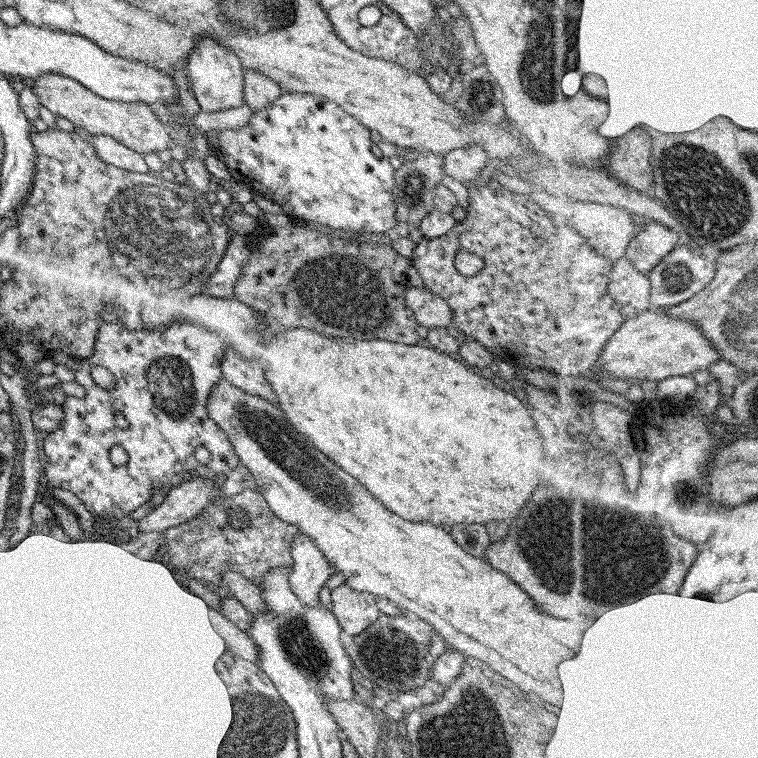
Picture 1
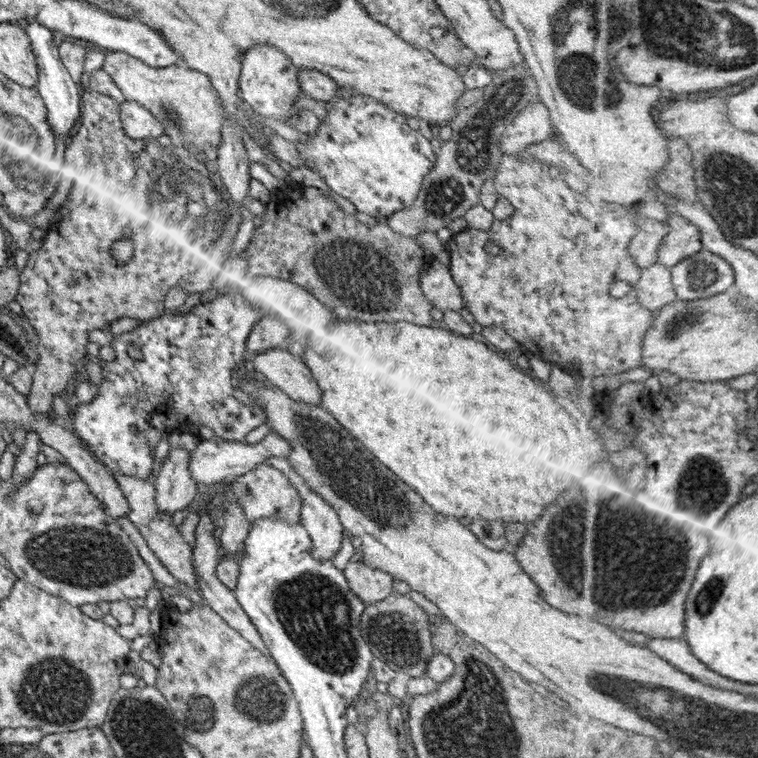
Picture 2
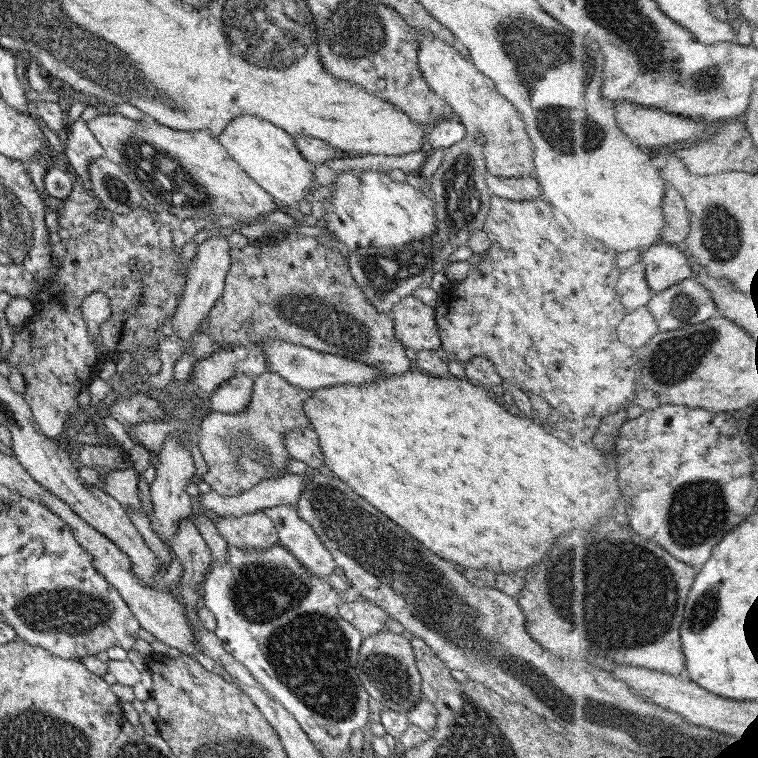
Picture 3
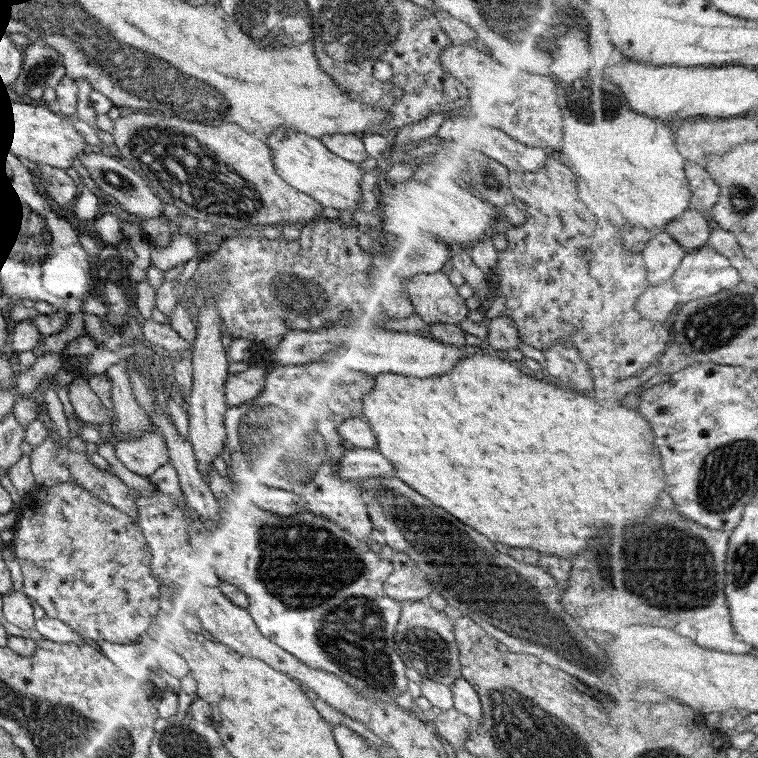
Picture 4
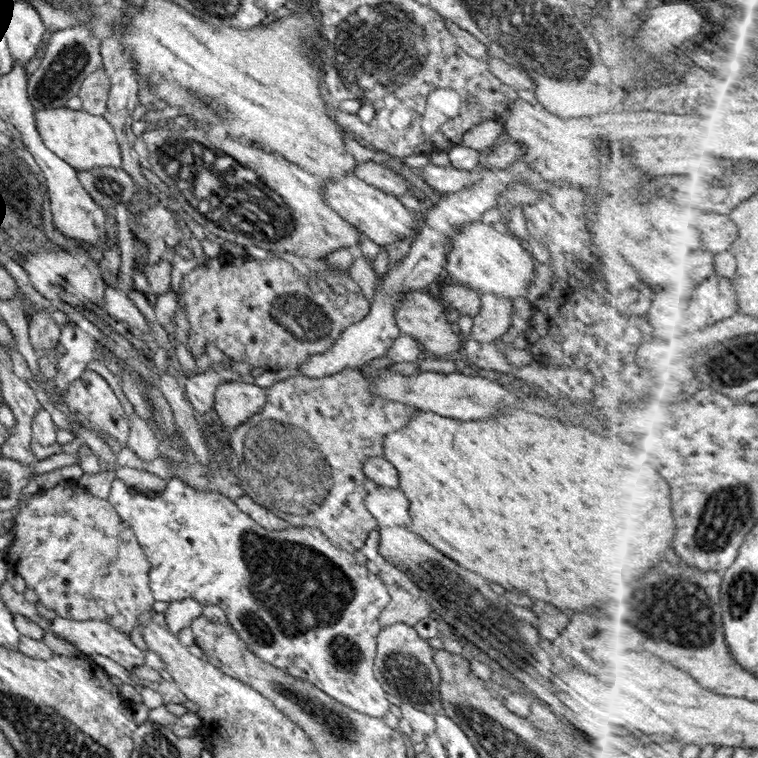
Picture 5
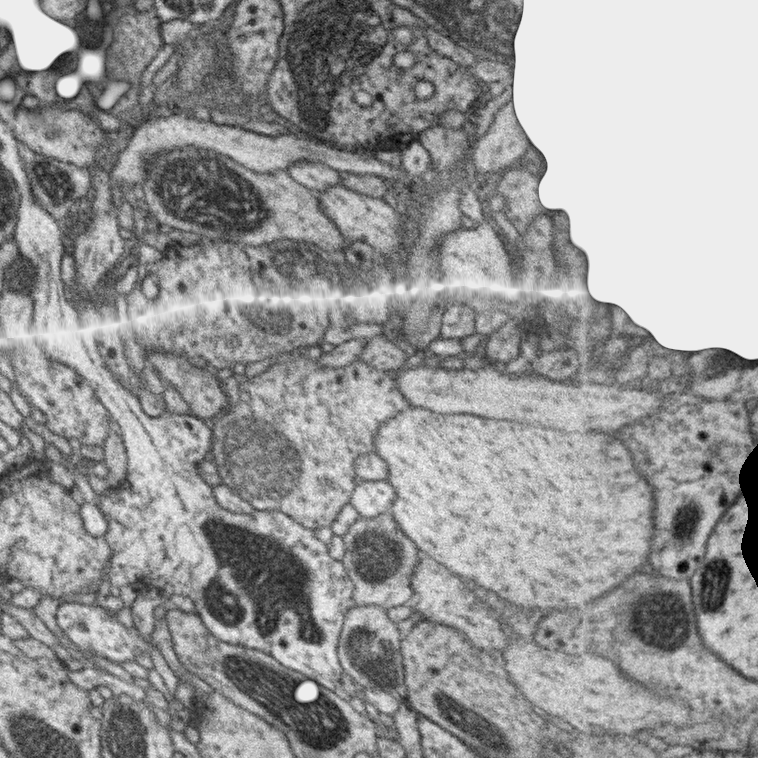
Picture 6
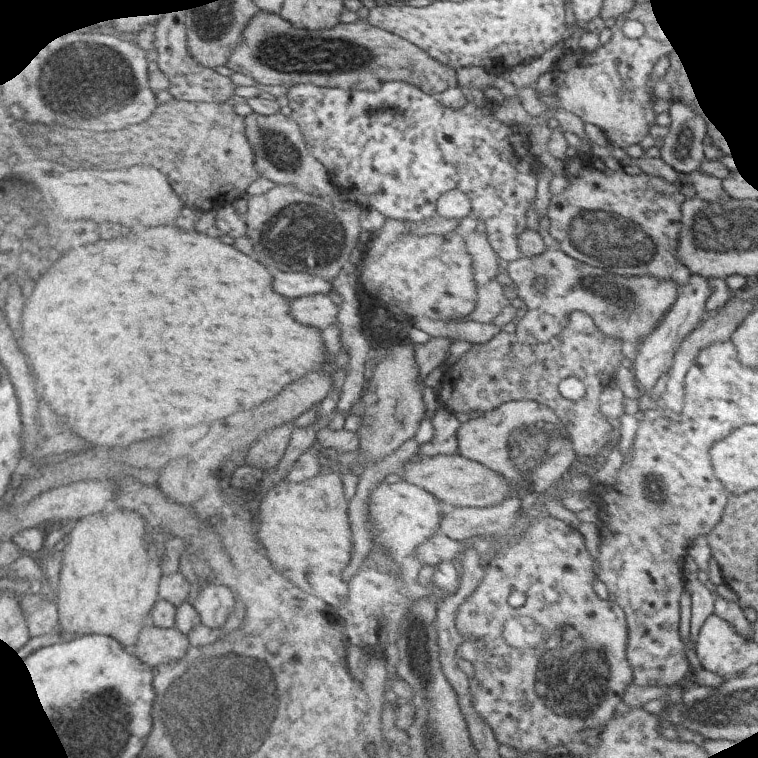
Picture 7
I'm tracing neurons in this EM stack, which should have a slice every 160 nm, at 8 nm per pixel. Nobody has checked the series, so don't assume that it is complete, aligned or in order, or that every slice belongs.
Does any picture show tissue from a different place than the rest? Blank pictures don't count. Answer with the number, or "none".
none

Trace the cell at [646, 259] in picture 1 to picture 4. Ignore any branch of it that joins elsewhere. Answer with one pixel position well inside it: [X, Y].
[691, 230]

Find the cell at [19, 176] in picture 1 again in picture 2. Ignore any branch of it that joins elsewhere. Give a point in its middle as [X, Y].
[61, 96]

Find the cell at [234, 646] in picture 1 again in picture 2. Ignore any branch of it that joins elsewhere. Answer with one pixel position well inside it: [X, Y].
[163, 540]

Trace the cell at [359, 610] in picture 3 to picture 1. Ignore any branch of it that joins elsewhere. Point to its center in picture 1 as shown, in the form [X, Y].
[353, 611]

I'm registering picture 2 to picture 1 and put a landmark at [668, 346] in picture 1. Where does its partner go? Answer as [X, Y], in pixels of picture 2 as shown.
[694, 344]

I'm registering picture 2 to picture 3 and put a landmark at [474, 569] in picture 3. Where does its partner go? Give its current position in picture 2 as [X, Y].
[485, 532]

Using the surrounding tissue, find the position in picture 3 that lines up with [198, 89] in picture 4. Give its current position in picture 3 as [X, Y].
[186, 95]

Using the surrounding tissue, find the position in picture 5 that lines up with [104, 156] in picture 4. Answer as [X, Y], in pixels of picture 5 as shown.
[125, 164]

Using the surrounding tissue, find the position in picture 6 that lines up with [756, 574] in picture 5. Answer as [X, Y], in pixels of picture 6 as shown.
[725, 572]

